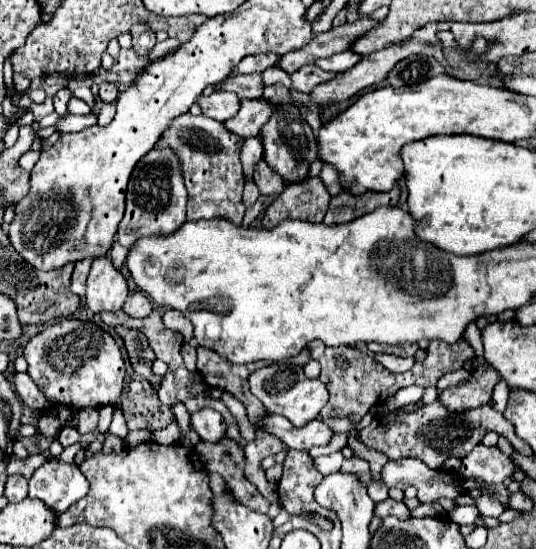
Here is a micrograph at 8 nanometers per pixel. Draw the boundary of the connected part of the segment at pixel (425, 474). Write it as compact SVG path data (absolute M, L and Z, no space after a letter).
M415 458L387 462L381 470L381 480L387 488L395 486L405 490L407 486L415 486L419 490L419 502L435 502L441 496L455 498L465 494L465 490L459 484L455 484L455 478L459 478L457 472L431 470Z

